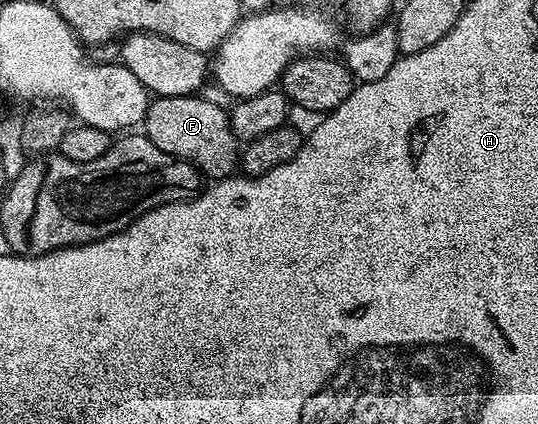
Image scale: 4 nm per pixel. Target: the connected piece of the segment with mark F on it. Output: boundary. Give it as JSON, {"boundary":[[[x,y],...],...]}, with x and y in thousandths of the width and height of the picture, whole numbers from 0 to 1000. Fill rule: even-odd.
{"boundary":[[[349,222],[286,229],[270,252],[266,314],[288,349],[303,349],[303,358],[355,384],[383,422],[409,425],[442,399],[444,328],[429,302],[420,252],[374,229]]]}

